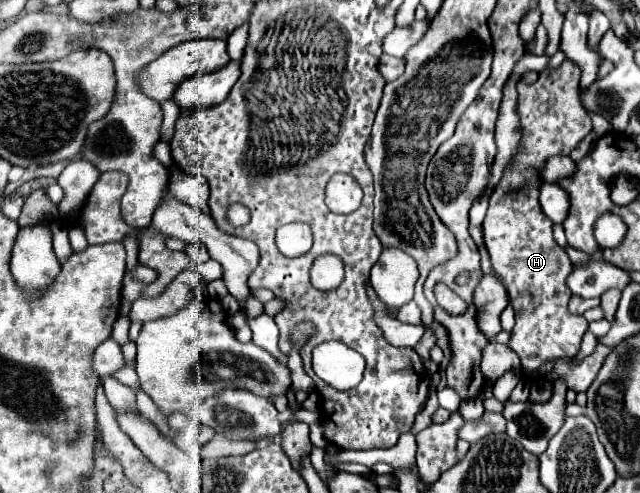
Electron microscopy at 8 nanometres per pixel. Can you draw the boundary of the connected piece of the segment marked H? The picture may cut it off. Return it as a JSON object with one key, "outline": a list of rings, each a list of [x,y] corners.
{"outline":[[[564,61],[556,69],[544,69],[538,73],[538,81],[526,85],[524,81],[518,83],[518,115],[522,123],[522,143],[520,153],[506,169],[502,181],[490,195],[490,207],[484,219],[484,243],[490,253],[492,269],[502,279],[510,305],[516,311],[516,325],[510,333],[508,347],[518,353],[522,359],[522,367],[540,367],[546,361],[558,357],[572,357],[580,351],[580,341],[588,329],[588,321],[582,315],[572,315],[568,311],[568,299],[572,293],[566,287],[566,277],[572,271],[572,263],[566,251],[554,241],[552,237],[552,221],[542,213],[538,195],[540,195],[540,169],[552,155],[568,155],[576,145],[592,131],[590,115],[586,115],[584,107],[580,105],[580,69],[572,61]]]}

